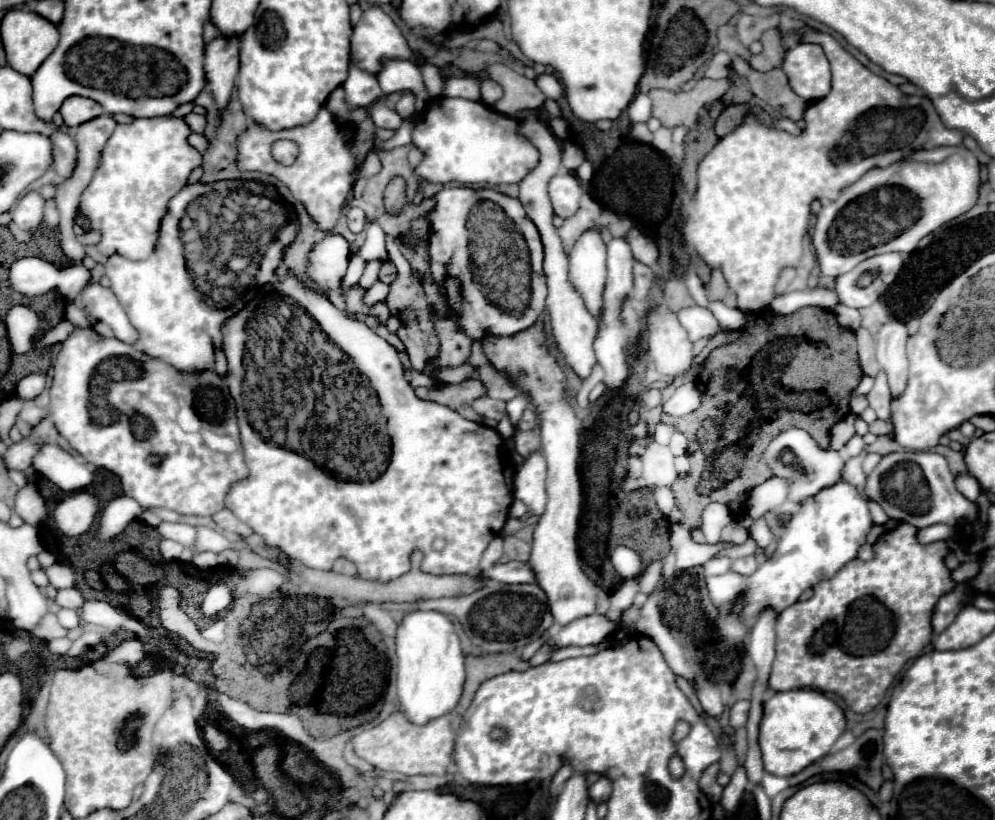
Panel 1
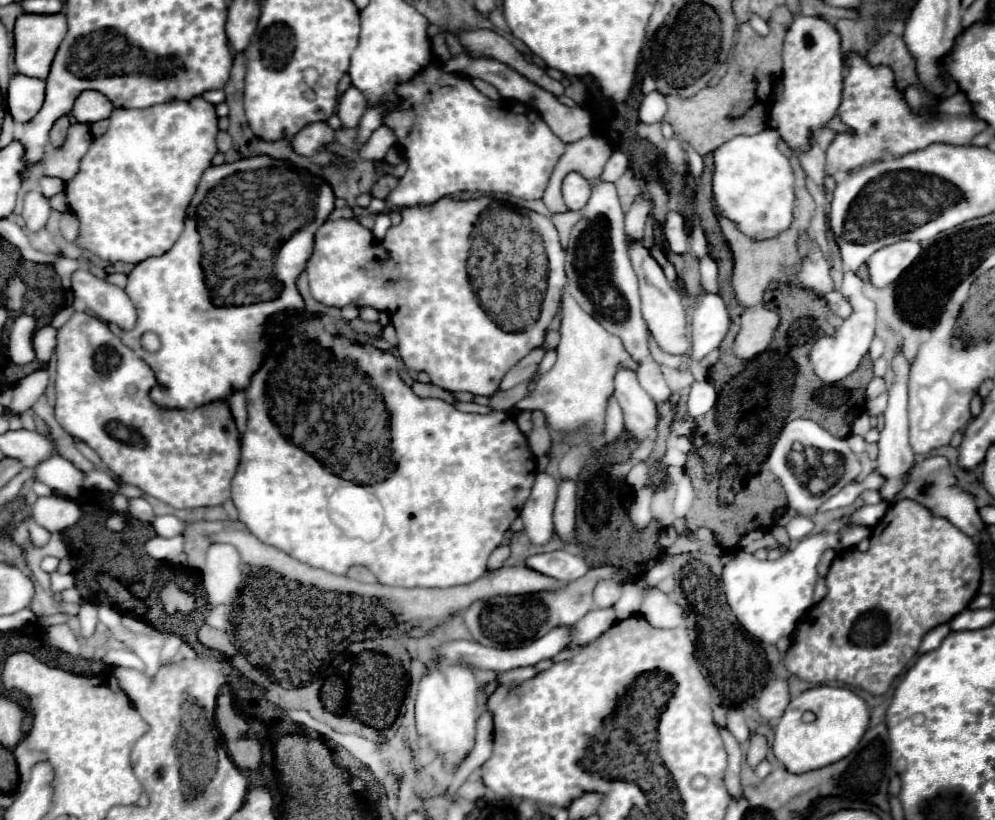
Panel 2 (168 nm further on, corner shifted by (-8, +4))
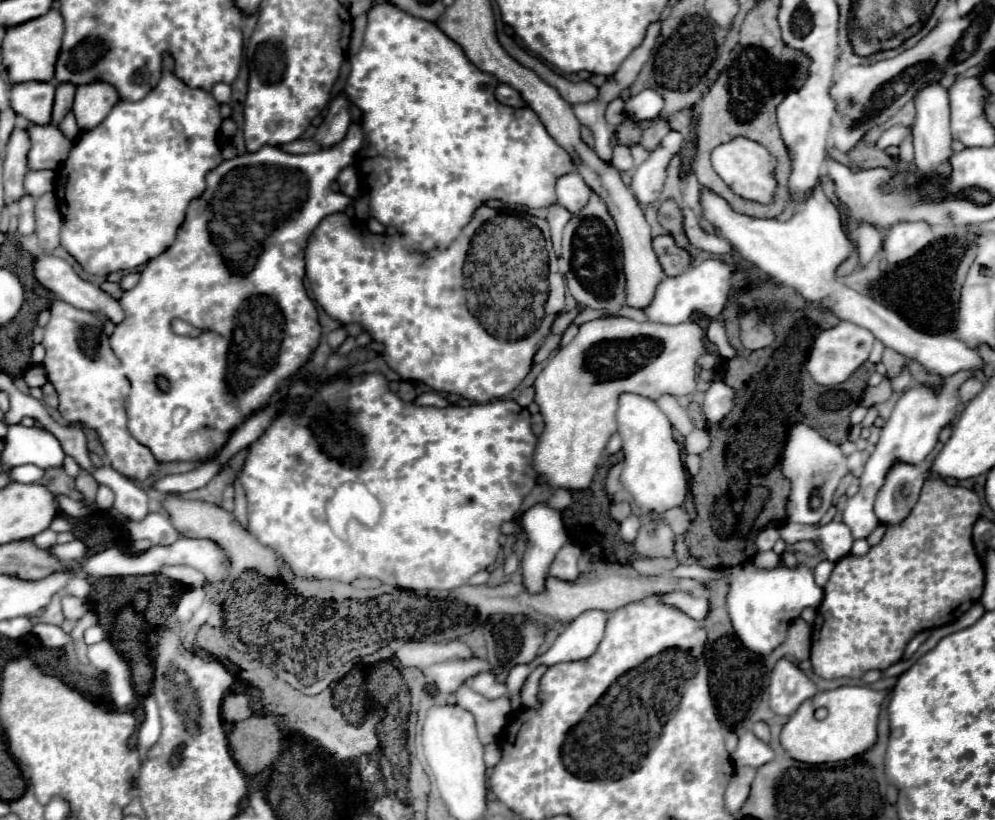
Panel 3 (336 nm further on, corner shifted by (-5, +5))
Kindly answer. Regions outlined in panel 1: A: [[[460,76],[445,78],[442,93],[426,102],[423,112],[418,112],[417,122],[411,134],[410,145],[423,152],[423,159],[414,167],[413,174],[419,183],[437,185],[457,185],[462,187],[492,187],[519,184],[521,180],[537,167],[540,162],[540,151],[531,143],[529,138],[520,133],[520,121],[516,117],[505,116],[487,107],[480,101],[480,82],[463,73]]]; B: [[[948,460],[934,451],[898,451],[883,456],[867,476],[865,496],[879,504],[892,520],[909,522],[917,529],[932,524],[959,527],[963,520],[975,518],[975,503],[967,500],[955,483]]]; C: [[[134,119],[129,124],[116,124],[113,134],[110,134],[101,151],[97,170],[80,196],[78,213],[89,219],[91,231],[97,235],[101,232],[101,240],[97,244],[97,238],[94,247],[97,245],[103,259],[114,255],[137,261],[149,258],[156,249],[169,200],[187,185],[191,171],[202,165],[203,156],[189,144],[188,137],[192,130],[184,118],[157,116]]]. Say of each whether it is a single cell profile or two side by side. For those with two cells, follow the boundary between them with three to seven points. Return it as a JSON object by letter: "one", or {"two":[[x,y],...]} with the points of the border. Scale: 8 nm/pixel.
{"A":{"two":[[441,94],[460,97],[479,101]]},"B":"one","C":"one"}

